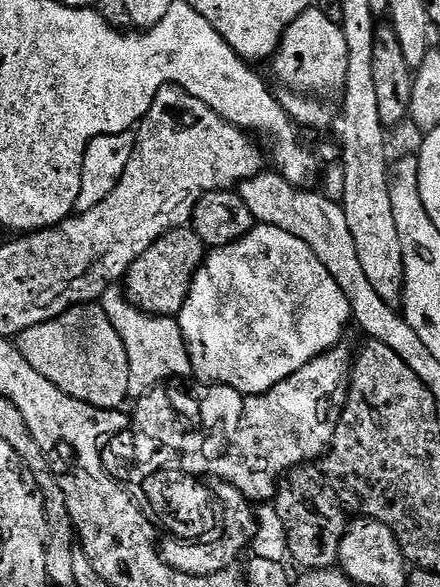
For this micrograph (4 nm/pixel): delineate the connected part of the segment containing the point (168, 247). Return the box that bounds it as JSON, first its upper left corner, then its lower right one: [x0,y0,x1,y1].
[123,227,207,317]

